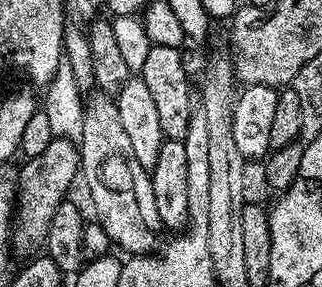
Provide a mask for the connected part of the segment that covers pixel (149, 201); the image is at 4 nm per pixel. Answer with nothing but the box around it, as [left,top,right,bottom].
[78,90,161,255]

